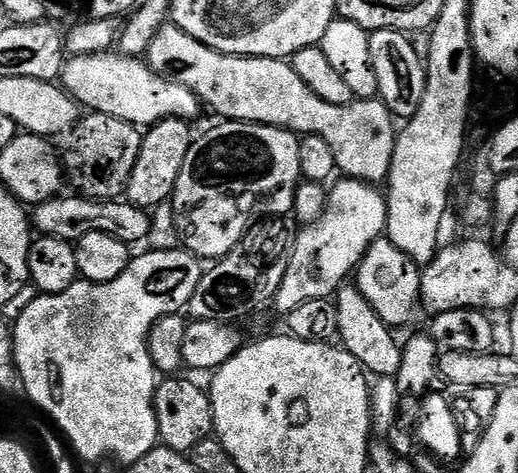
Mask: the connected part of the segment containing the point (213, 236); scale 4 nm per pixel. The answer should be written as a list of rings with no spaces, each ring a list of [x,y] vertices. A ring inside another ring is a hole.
[[[224,120],[213,130],[208,130],[204,135],[197,137],[191,148],[186,152],[186,160],[182,160],[182,172],[178,172],[176,187],[172,193],[170,204],[176,213],[176,227],[180,233],[180,241],[183,249],[189,250],[201,260],[213,258],[219,260],[228,255],[232,249],[244,239],[244,235],[252,229],[253,225],[261,220],[267,220],[277,216],[284,216],[296,205],[296,187],[301,185],[302,175],[300,173],[300,138],[291,130],[283,130],[281,126],[263,126],[257,122],[233,122]]]

